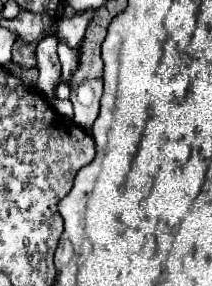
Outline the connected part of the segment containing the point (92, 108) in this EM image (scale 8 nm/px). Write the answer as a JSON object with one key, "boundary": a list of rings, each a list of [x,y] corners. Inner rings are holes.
{"boundary":[[[92,79],[92,81],[84,81],[82,85],[78,85],[78,89],[70,91],[70,101],[74,105],[74,121],[84,129],[90,129],[90,125],[98,117],[102,89],[104,89],[104,81]]]}

